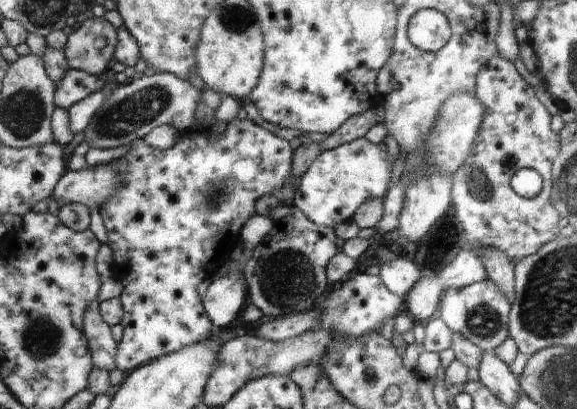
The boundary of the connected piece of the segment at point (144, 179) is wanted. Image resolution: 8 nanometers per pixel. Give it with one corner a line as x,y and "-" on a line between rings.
236,118
227,124
227,129
222,134
211,130
203,132
202,130
191,131
191,129
179,132
178,143
166,151
151,148
144,139
136,140
127,155
111,163
116,165
118,174
121,174
124,179
118,191
110,198
110,201
105,206
99,207
99,210
104,225
107,228
108,245
114,255
114,275
121,279
124,288
119,297
125,311
121,323
124,335
121,342
117,345
116,368
123,370
125,373
131,373
139,367
152,363
165,355
181,350
183,347
203,342
204,338
209,338
216,331
205,312
202,299
196,293
197,287
201,282
210,276
217,275
220,271
219,267
207,267
211,254
219,249
228,249
240,241
240,231
245,222
256,213
255,203
262,196
272,195
274,192
280,191
280,188
286,187
289,184
289,181
292,179
294,154
293,147
280,136
263,129
247,118
243,120

